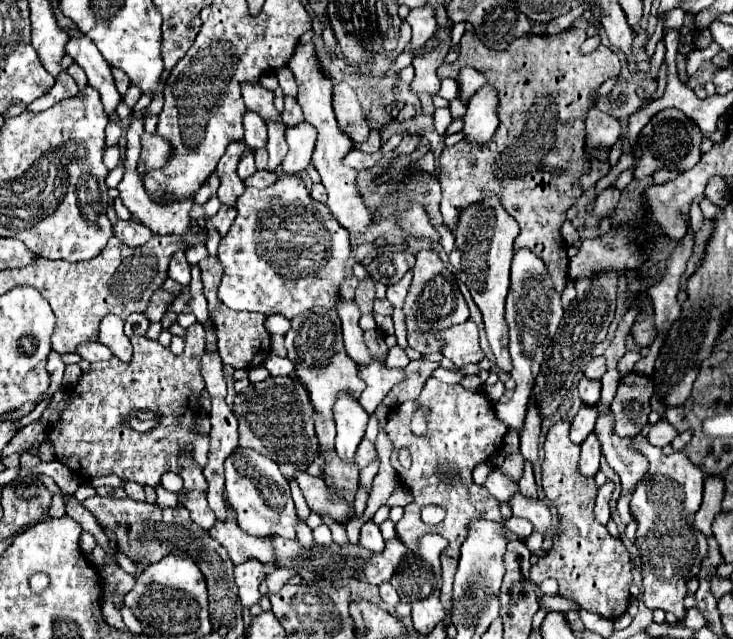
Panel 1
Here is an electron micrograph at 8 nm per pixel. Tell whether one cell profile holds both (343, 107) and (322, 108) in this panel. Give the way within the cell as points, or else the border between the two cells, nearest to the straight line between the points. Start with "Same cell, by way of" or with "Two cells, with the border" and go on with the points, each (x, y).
Two cells, with the border (333, 84), (332, 105), (336, 121), (338, 121), (340, 131), (343, 131), (344, 135), (347, 135), (353, 141), (353, 144)

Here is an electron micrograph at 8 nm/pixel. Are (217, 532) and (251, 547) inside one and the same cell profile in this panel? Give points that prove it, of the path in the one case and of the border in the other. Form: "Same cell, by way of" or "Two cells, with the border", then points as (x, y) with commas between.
Same cell, by way of (234, 534)

